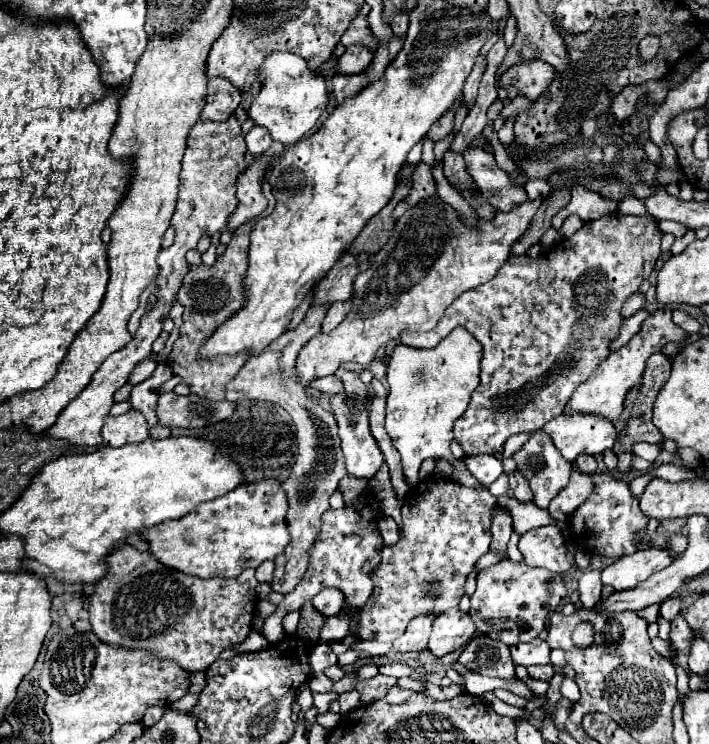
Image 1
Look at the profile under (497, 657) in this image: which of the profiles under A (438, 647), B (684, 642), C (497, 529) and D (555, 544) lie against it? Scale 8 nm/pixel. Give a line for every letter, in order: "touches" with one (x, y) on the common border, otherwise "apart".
A: touches (468, 642)
B: apart
C: apart
D: apart

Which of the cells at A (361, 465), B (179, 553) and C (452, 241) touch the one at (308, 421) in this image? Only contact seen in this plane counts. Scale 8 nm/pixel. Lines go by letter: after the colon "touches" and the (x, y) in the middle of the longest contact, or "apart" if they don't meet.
A: touches (339, 438)
B: touches (286, 519)
C: touches (297, 357)

